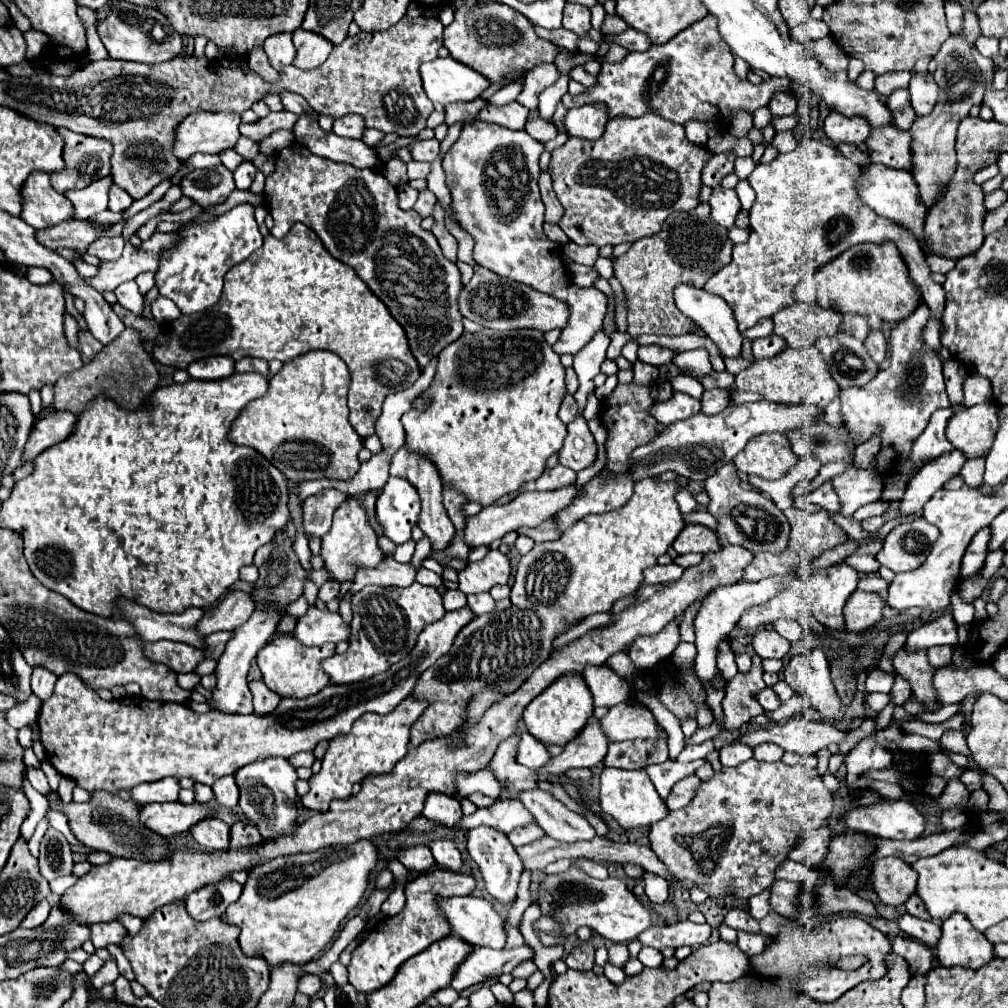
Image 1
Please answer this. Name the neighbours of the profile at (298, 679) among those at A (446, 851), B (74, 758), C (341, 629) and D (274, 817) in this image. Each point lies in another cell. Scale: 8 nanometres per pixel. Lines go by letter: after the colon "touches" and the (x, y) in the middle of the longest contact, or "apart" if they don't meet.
A: apart
B: touches (305, 696)
C: touches (310, 645)
D: apart

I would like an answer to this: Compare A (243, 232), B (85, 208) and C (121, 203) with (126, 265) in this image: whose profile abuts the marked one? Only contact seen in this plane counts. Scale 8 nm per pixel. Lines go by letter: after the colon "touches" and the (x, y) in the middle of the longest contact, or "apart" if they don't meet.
A: touches (166, 248)
B: apart
C: apart

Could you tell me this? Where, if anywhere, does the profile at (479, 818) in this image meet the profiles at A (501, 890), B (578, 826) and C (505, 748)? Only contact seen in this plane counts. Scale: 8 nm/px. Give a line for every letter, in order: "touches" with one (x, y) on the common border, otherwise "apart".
A: touches (489, 826)
B: touches (529, 811)
C: touches (509, 799)

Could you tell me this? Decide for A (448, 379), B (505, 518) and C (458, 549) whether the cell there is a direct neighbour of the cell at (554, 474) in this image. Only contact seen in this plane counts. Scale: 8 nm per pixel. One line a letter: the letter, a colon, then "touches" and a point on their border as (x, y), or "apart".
A: touches (531, 480)
B: touches (547, 491)
C: apart

